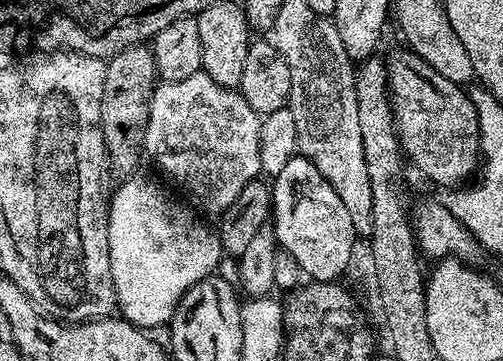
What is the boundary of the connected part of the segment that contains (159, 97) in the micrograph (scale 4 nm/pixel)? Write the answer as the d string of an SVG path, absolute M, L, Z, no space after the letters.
M203 72L186 76L186 80L161 81L150 100L144 152L149 159L152 157L156 161L157 168L174 185L181 186L189 194L187 197L193 203L200 202L201 211L209 210L213 216L219 216L226 208L230 208L230 204L234 204L238 192L242 192L246 184L261 177L258 160L260 120L261 115L256 114L250 104L246 104L239 89L214 84L214 80L210 80L210 76Z

